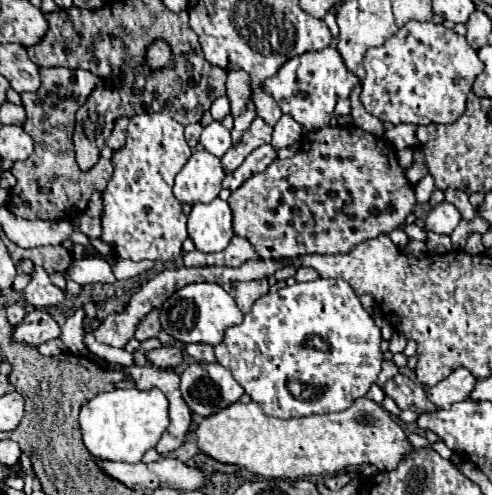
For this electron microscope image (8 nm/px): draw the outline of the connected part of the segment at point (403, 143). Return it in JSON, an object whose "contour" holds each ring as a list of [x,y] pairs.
{"contour":[[[397,124],[395,128],[385,132],[385,140],[389,142],[389,146],[393,146],[395,150],[403,150],[403,148],[415,148],[417,136],[415,136],[417,126],[415,124]]]}

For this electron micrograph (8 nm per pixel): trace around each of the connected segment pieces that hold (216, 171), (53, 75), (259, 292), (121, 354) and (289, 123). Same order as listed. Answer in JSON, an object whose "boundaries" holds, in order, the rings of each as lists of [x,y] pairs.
{"boundaries":[[[[197,150],[175,176],[173,194],[181,204],[209,204],[219,196],[223,178],[221,160],[205,150]]],[[[41,68],[39,74],[41,88],[37,92],[21,94],[27,112],[23,130],[33,138],[35,152],[27,160],[15,162],[11,168],[17,184],[11,190],[7,210],[27,220],[73,220],[85,212],[91,194],[97,190],[103,192],[113,176],[113,166],[105,158],[101,158],[91,170],[83,172],[75,162],[75,148],[71,140],[75,112],[85,104],[91,90],[99,84],[99,78],[91,72],[69,68]]],[[[267,278],[265,280],[253,280],[253,282],[241,282],[241,284],[231,284],[231,286],[223,286],[229,294],[233,294],[233,298],[235,298],[235,302],[237,302],[237,306],[243,310],[243,314],[245,312],[249,312],[249,308],[251,308],[251,304],[259,298],[259,296],[263,296],[263,294],[267,294],[267,290],[269,290],[269,284],[267,284]]],[[[85,332],[85,344],[90,352],[97,354],[97,356],[103,356],[109,362],[115,362],[115,364],[121,364],[121,366],[133,366],[135,364],[133,362],[133,354],[129,354],[123,348],[109,348],[109,346],[97,344],[97,341],[91,333]]],[[[283,114],[277,124],[275,124],[275,132],[273,132],[273,140],[271,144],[275,148],[287,148],[293,142],[301,140],[305,134],[305,128],[301,124],[297,124],[289,114]]]]}

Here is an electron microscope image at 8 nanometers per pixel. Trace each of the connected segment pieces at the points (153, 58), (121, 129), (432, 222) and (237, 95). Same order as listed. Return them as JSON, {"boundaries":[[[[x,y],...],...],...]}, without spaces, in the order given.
{"boundaries":[[[[161,40],[153,42],[147,50],[147,64],[149,68],[157,70],[157,68],[171,68],[173,66],[173,58],[171,58],[171,52],[169,52],[169,46]]],[[[121,118],[121,120],[117,120],[117,124],[115,124],[115,128],[113,128],[111,136],[107,138],[107,146],[109,146],[111,150],[121,150],[121,148],[125,146],[127,124],[129,124],[129,120],[127,120],[127,118]]],[[[441,202],[425,218],[425,230],[435,234],[451,234],[459,222],[461,214],[457,212],[457,208],[453,208],[453,204],[449,202]]],[[[229,72],[229,76],[227,76],[227,98],[231,104],[231,116],[245,114],[249,96],[251,96],[249,76],[245,76],[245,72]]]]}

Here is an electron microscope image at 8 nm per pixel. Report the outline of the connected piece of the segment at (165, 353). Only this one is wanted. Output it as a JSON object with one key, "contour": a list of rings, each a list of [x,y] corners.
{"contour":[[[161,346],[157,350],[151,350],[147,352],[147,358],[157,368],[169,368],[169,366],[177,366],[183,362],[183,354],[175,346]]]}

